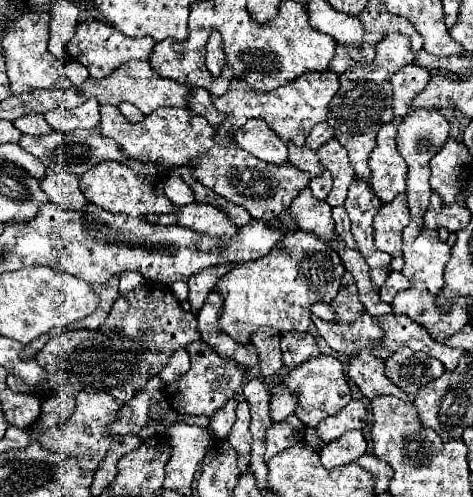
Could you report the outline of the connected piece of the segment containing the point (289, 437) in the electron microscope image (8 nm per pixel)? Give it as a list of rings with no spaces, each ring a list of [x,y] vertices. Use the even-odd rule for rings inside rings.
[[[293,414],[285,418],[283,422],[271,424],[267,430],[267,452],[265,452],[265,462],[271,460],[275,454],[291,448],[297,444],[297,440],[303,440],[305,436],[305,424]]]

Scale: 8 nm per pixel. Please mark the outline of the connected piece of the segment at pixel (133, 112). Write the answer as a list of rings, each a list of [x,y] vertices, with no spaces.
[[[129,102],[121,103],[118,105],[118,108],[122,115],[125,118],[129,118],[131,122],[137,122],[137,120],[141,120],[141,118],[143,118],[143,114],[141,114],[141,112],[139,112],[139,110]]]

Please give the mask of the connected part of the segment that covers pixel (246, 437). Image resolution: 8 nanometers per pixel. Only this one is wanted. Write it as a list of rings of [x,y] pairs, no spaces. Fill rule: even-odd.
[[[247,400],[237,404],[237,420],[227,436],[227,442],[235,448],[239,456],[239,470],[249,470],[249,450],[251,450],[251,430],[249,430],[249,404]]]

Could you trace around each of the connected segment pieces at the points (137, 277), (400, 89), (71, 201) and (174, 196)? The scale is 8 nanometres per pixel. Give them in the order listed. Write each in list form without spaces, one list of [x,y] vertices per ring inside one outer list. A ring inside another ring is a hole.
[[[121,272],[119,274],[119,292],[129,294],[135,288],[141,288],[147,280],[139,272]]]
[[[413,62],[403,66],[399,72],[395,72],[391,76],[393,112],[395,112],[395,116],[403,118],[407,114],[411,100],[415,98],[417,92],[421,92],[425,88],[429,78],[431,78],[431,74],[425,68],[413,64]]]
[[[49,172],[41,180],[41,188],[51,198],[51,202],[67,210],[79,210],[87,204],[83,192],[79,190],[79,176],[65,172]]]
[[[171,170],[171,172],[165,174],[164,194],[177,206],[185,206],[185,204],[193,202],[191,188],[181,180],[181,176],[177,176],[175,170]]]

